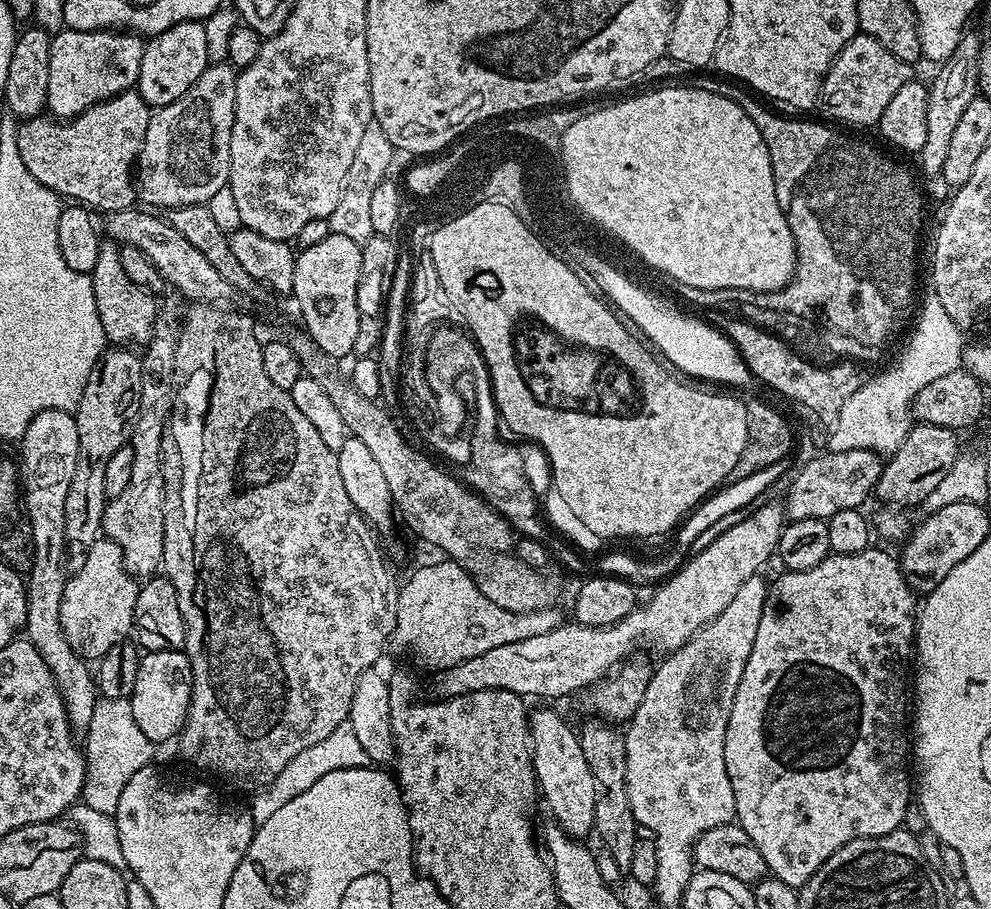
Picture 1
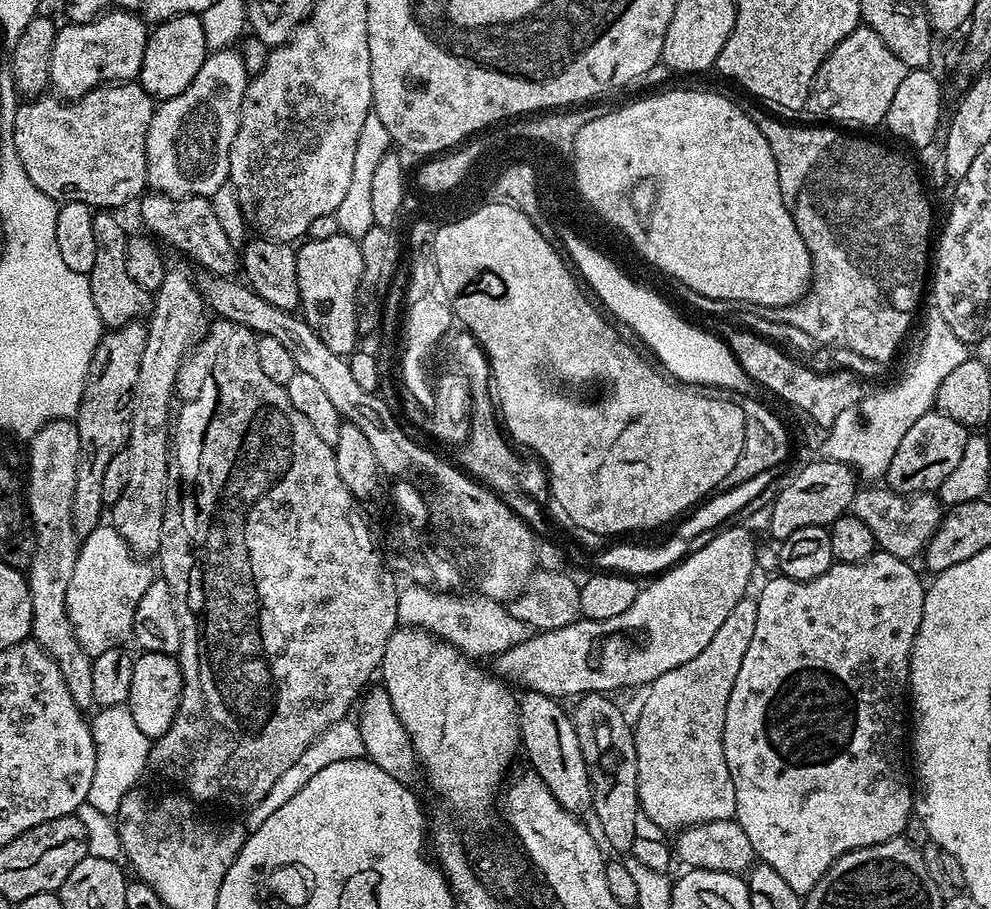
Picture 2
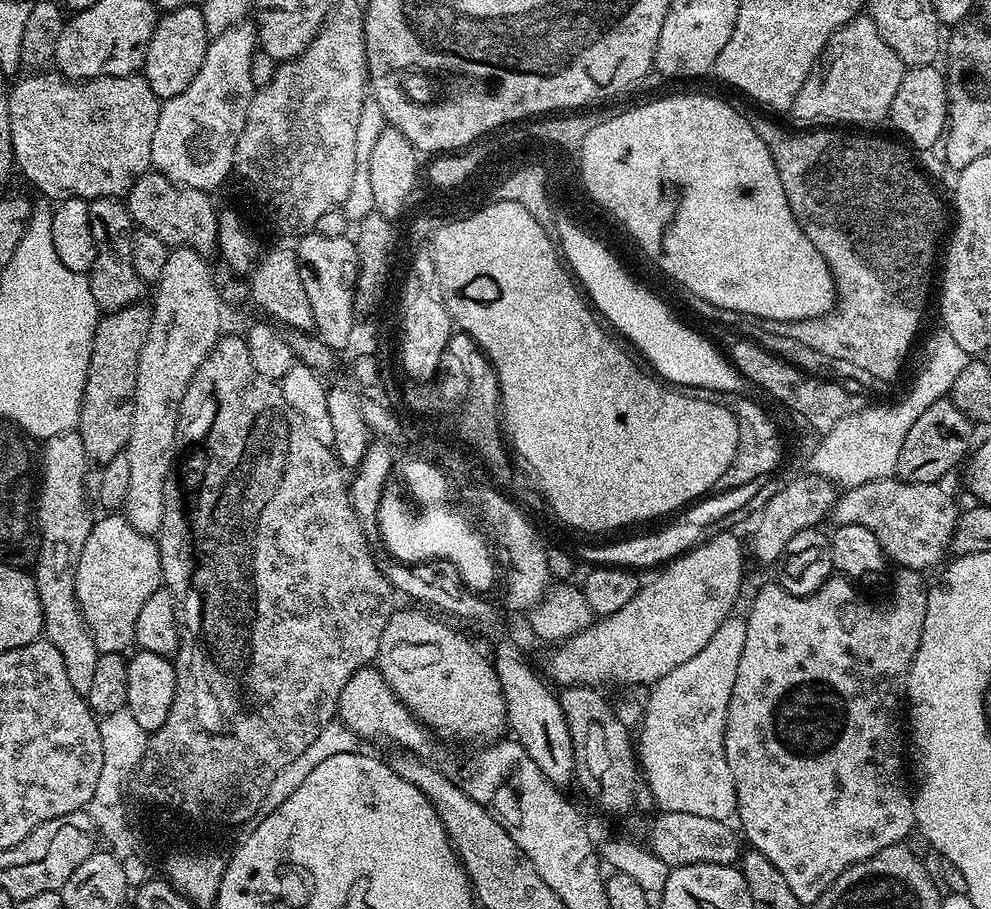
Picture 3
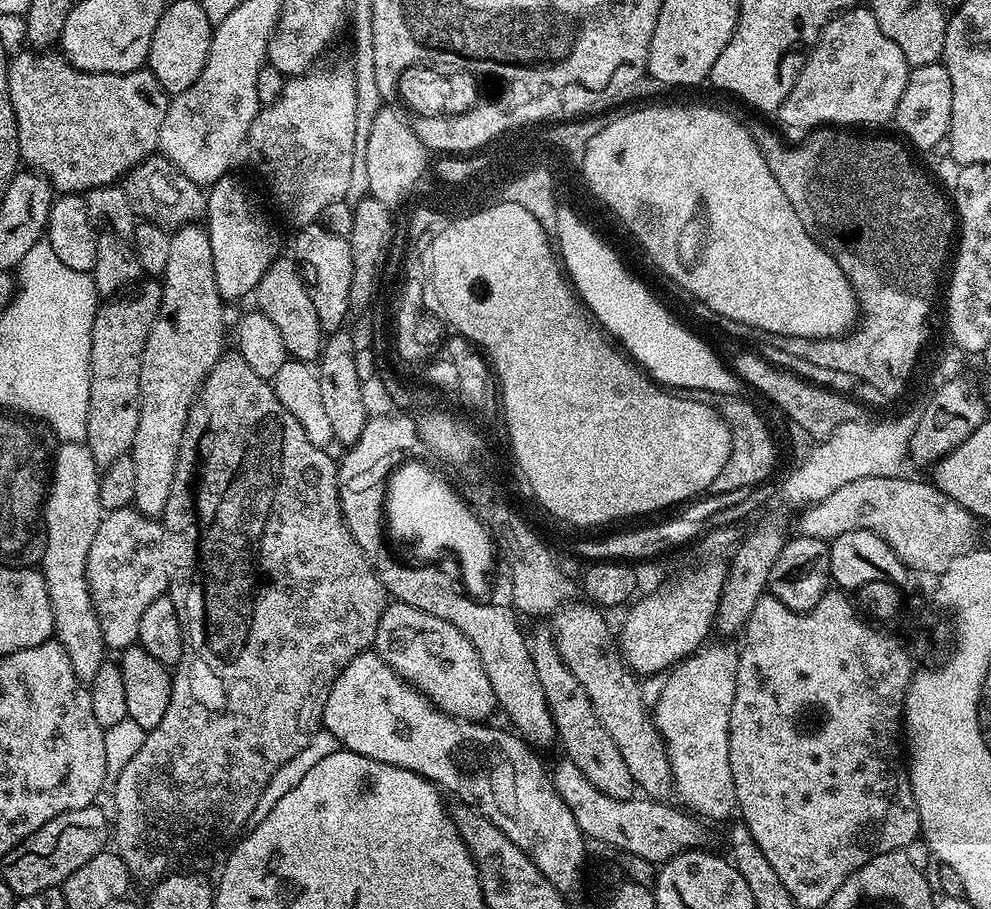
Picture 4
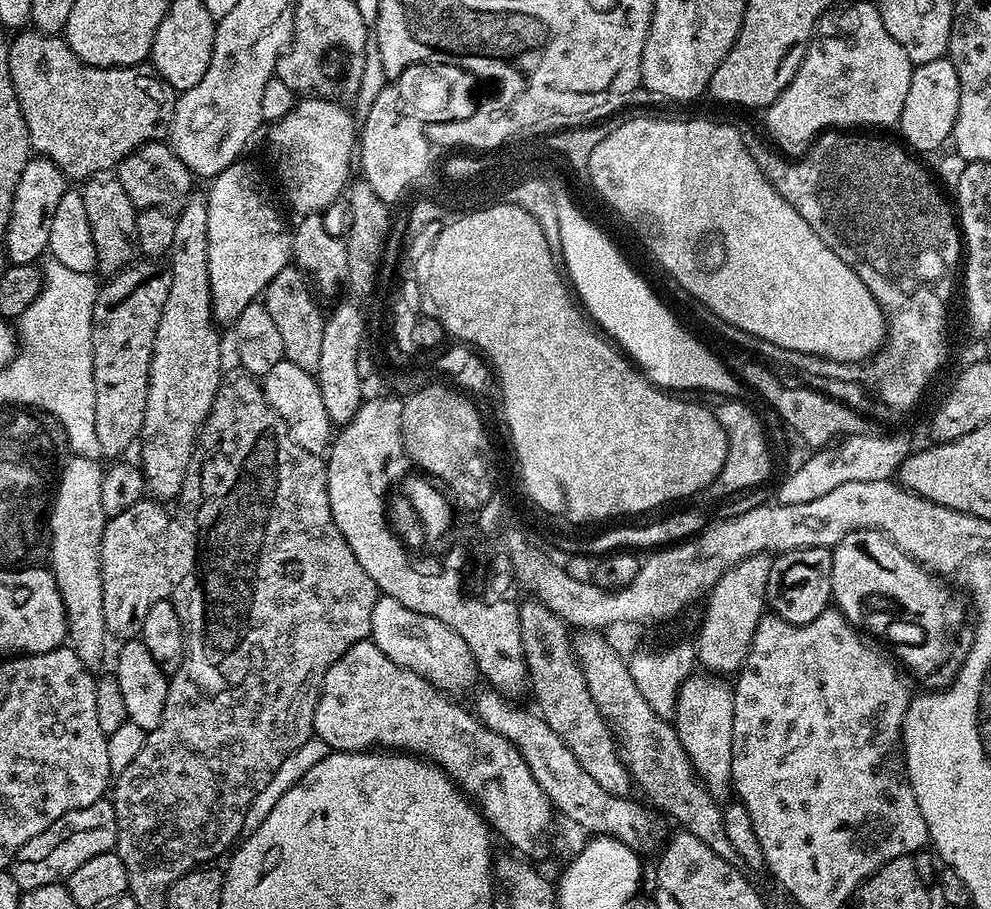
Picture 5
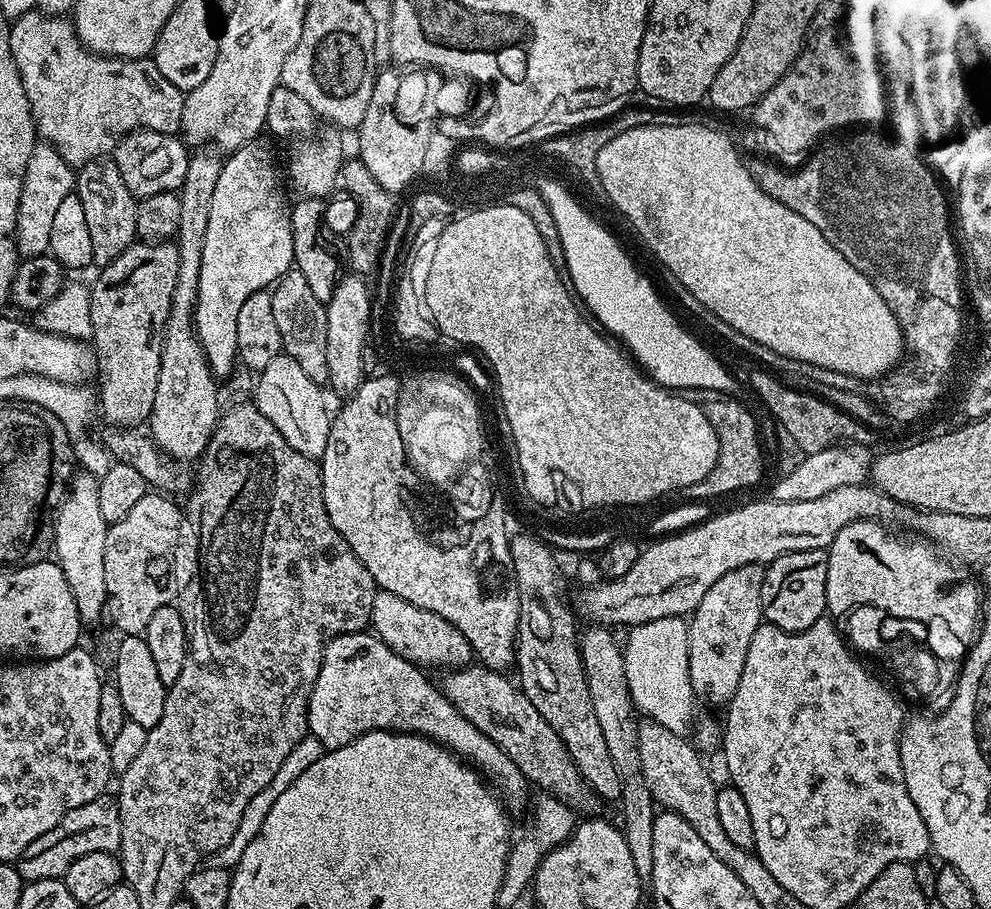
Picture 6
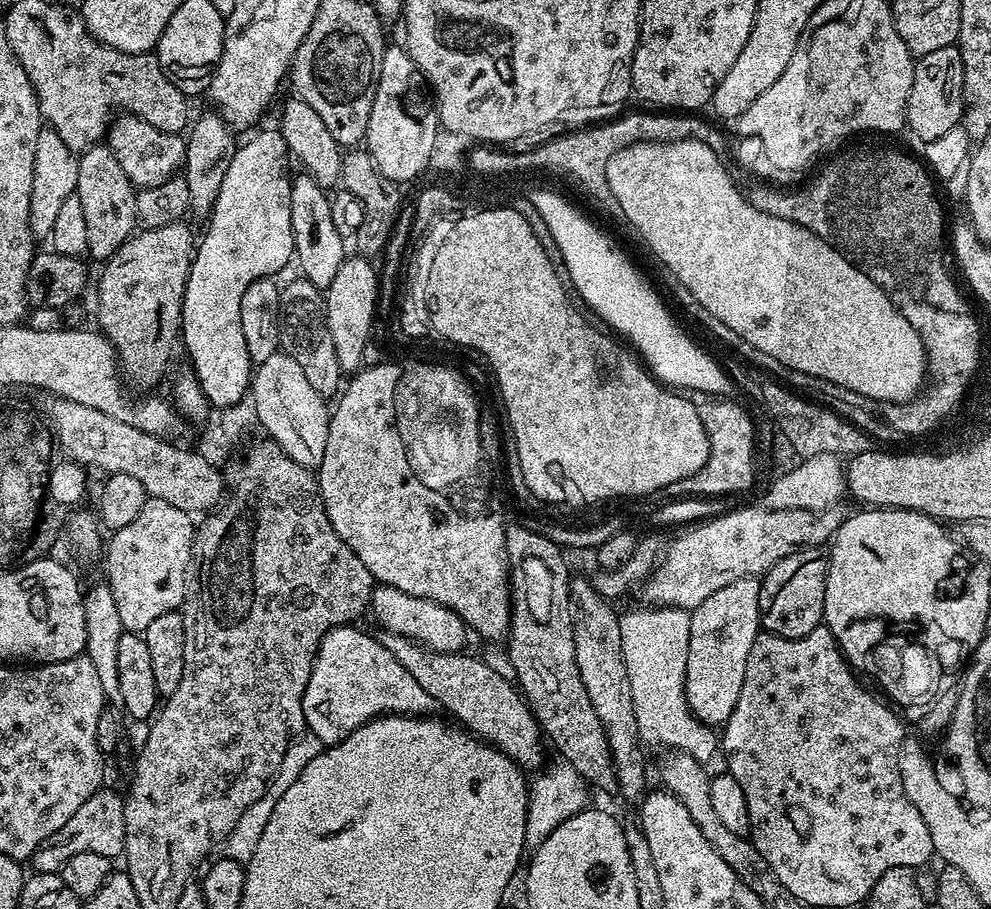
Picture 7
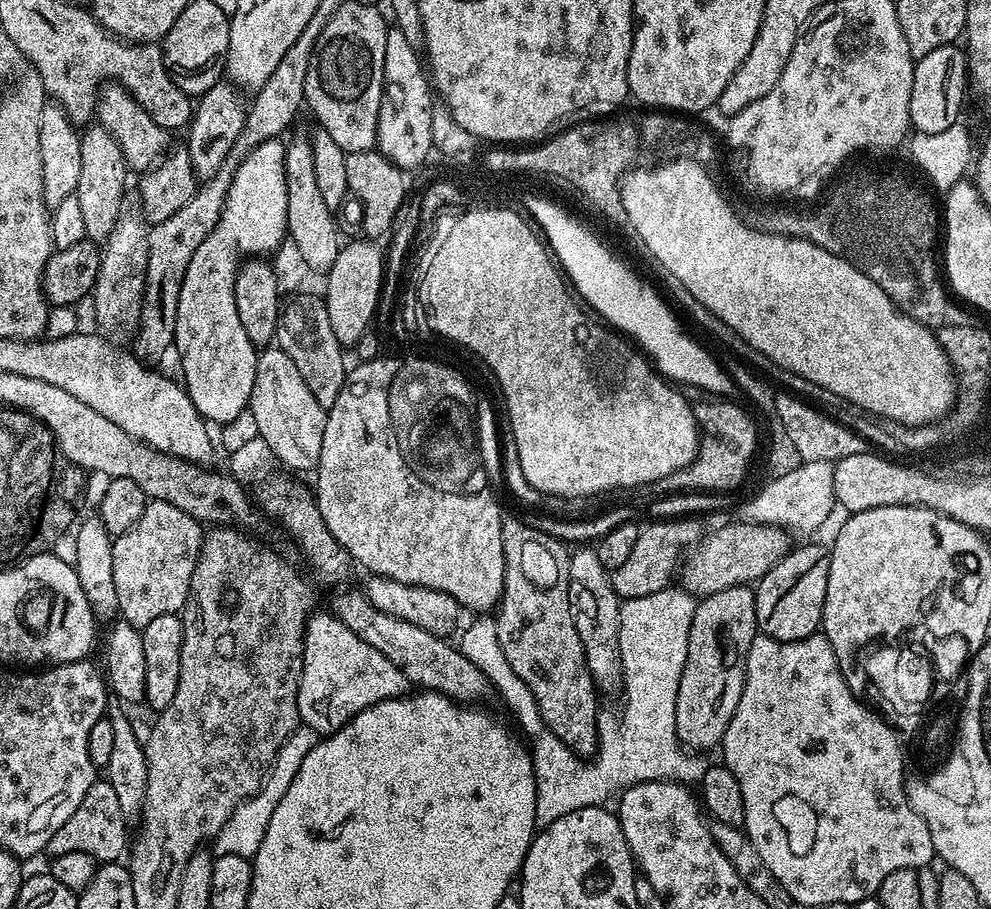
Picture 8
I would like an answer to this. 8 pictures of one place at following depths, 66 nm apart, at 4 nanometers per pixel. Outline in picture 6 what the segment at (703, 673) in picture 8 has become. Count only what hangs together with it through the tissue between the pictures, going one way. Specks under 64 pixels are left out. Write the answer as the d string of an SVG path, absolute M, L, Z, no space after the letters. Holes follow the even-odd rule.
M758 564L740 566L722 574L702 602L691 612L688 620L688 653L690 654L690 682L692 695L697 701L727 705L738 682L742 679L742 666L746 666L746 650L750 638L762 622L762 582L764 568Z

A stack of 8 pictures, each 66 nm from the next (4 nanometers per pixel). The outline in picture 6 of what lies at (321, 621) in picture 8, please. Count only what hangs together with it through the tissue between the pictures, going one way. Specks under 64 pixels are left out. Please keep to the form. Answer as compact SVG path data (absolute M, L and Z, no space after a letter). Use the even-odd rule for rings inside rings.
M371 631L336 636L324 651L324 660L320 664L318 678L308 699L310 735L318 738L318 742L322 742L325 750L346 746L367 732L412 732L416 736L424 736L435 744L449 748L452 755L460 757L477 772L490 778L509 809L522 807L530 791L530 785L522 770L514 766L510 754L506 754L506 750L502 750L498 742L486 738L486 734L482 734L478 726L466 722L466 718L452 705L450 698L446 698L435 683L431 684L428 681L427 675L429 676L429 673L423 667L411 664L406 658L394 654L394 650L390 650L390 646L382 643L379 636Z

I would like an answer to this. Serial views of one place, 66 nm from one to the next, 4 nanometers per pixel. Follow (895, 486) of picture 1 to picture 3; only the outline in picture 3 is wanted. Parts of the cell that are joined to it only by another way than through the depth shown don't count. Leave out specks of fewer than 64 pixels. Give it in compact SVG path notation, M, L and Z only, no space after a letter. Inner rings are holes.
M945 398L930 406L914 425L910 426L910 431L902 442L902 451L896 467L897 479L927 484L945 479L944 476L950 470L965 461L972 446L972 428L974 429L971 420L958 410L951 399Z

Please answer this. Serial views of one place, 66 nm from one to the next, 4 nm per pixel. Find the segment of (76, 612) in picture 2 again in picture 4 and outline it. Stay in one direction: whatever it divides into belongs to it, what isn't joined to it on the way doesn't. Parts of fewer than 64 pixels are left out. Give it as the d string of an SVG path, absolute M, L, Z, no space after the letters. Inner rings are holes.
M134 506L131 508L123 508L122 510L114 510L113 512L107 513L107 515L101 519L100 525L98 526L98 534L94 534L94 542L90 542L90 554L86 558L86 578L88 579L88 589L92 595L92 605L98 614L98 626L102 626L102 638L109 649L117 648L117 650L123 650L131 648L137 643L138 622L142 622L142 614L145 612L146 606L150 606L150 602L154 602L154 598L158 598L167 593L168 570L164 526L159 519L142 515Z

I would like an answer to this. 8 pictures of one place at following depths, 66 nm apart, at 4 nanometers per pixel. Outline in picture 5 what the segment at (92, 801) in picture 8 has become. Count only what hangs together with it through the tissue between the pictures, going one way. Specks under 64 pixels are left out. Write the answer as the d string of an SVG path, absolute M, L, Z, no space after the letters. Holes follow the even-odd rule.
M105 798L85 808L75 808L62 814L62 818L58 818L58 822L46 826L46 830L42 830L42 834L34 834L34 838L30 838L30 842L26 842L16 851L12 863L8 865L6 871L14 878L14 882L18 882L18 886L23 891L29 892L38 886L50 886L67 881L68 876L74 874L74 870L78 870L78 866L82 866L82 862L90 862L90 858L94 858L94 854L106 854L113 851L115 847L116 811L111 799Z

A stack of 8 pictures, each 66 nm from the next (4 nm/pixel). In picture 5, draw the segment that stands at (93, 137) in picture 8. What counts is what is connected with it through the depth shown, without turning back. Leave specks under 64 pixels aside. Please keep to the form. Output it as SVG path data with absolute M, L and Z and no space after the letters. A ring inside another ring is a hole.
M101 174L89 176L79 189L86 202L86 218L90 218L90 234L94 234L96 267L101 277L107 278L121 272L133 263L137 255L136 246L136 213L137 209L130 202L122 182L115 175Z

